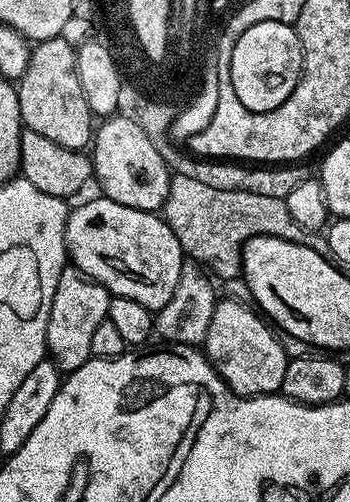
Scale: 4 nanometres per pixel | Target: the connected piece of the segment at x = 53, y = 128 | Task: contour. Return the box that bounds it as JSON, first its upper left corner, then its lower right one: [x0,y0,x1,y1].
[18,58,93,150]

